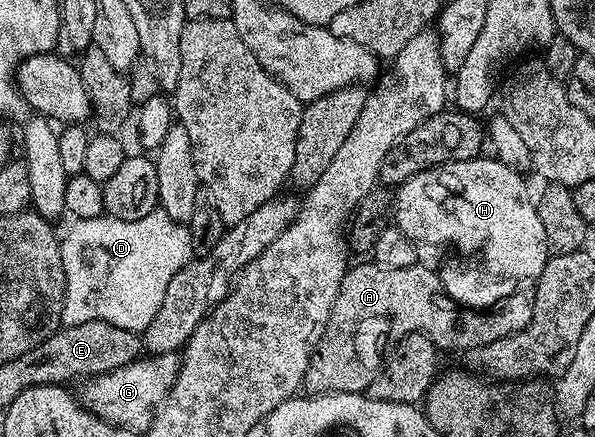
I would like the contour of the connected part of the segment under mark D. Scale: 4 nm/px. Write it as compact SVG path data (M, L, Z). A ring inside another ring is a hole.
M156 210L145 218L136 218L136 222L103 214L87 220L74 220L71 225L66 237L63 235L60 240L66 279L63 325L99 320L112 322L112 326L120 326L129 332L145 333L152 318L156 318L156 310L160 310L160 302L164 302L168 282L172 282L172 278L176 278L176 274L195 259L189 227L173 220L161 210Z

